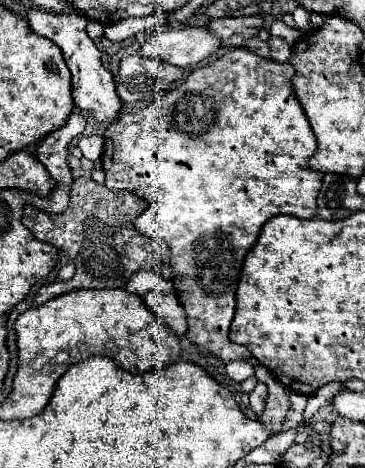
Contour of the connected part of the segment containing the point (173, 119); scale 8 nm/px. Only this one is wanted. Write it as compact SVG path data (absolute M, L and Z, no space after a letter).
M231 49L225 55L221 55L219 59L215 59L211 65L203 67L203 69L195 69L185 83L181 83L177 89L169 91L165 97L161 97L159 101L155 101L153 105L149 105L143 111L137 113L123 113L115 123L111 123L105 129L105 153L103 153L103 169L105 169L105 185L113 191L118 189L126 189L141 195L143 199L149 201L149 207L143 211L141 217L135 219L135 229L143 235L149 235L151 239L169 245L171 251L171 267L173 267L173 287L175 293L187 313L187 321L189 321L189 329L187 329L187 339L191 343L197 343L205 349L209 349L213 355L217 355L223 361L235 361L235 359L243 359L249 361L255 367L255 375L261 383L267 383L269 387L269 397L267 397L267 407L261 415L261 423L265 423L265 427L269 429L279 429L287 411L289 411L289 393L287 389L277 383L273 379L273 375L269 375L269 371L265 371L265 367L261 367L257 363L257 359L253 359L253 355L249 353L247 347L243 345L235 345L229 341L229 325L233 321L235 315L235 293L237 293L237 285L239 285L239 277L241 277L241 269L243 269L243 261L245 255L249 253L249 249L253 247L253 243L257 241L261 227L275 215L293 215L299 219L313 219L317 215L317 195L321 189L321 173L313 171L309 167L309 159L315 155L317 151L317 139L309 127L309 121L305 119L305 113L301 111L301 107L297 105L297 99L293 99L293 87L289 87L289 79L293 77L293 67L289 67L289 63L275 63L273 59L263 59L251 51L245 49Z

